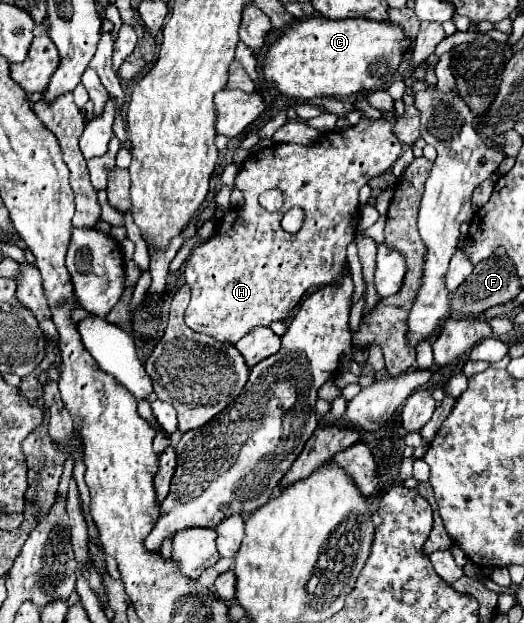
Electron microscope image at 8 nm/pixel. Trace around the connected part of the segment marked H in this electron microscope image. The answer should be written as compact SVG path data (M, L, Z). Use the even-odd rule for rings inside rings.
M362 116L360 122L348 130L324 134L326 136L312 148L304 148L300 144L272 144L250 154L250 158L242 164L235 179L235 185L243 190L245 199L244 208L238 210L240 218L222 218L216 234L206 244L194 248L186 262L184 274L186 284L192 288L192 300L184 318L194 332L236 344L256 326L270 326L276 320L286 320L310 286L330 286L348 274L346 246L352 242L358 224L358 190L368 184L370 178L390 170L402 152L402 144L392 132L392 122L386 118L374 120ZM272 188L280 188L284 192L284 206L278 212L268 212L258 204L258 196ZM292 206L304 210L304 224L296 234L288 234L280 228L282 216Z

